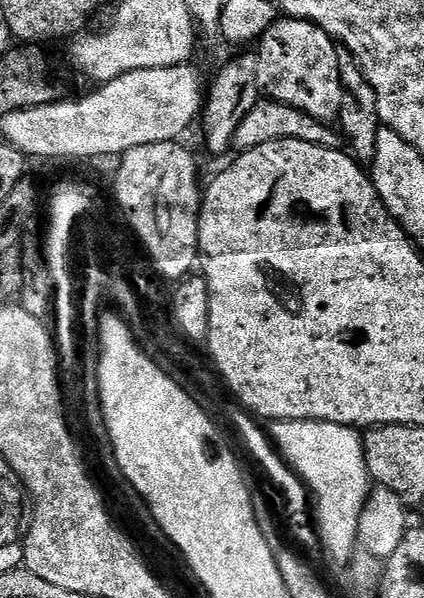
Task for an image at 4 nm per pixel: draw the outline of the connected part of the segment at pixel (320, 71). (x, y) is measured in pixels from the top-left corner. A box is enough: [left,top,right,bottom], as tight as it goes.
[258,17,344,124]

